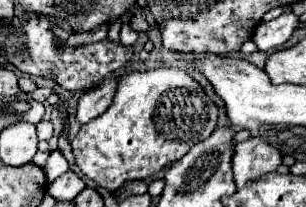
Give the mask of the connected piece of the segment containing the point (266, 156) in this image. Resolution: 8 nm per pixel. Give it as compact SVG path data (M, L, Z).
M248 139L244 143L238 143L232 157L236 187L242 189L250 181L260 179L260 175L276 171L280 163L282 163L282 155L278 153L278 149L266 145L264 141Z

